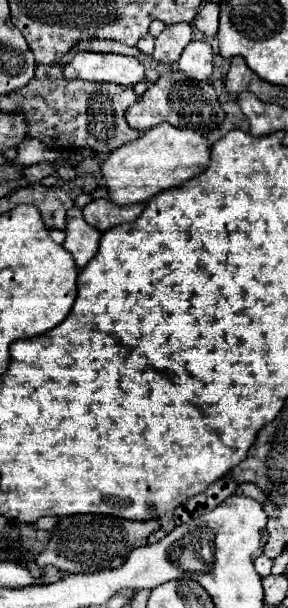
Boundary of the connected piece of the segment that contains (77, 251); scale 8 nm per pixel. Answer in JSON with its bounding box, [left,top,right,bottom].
[62,208,102,270]

